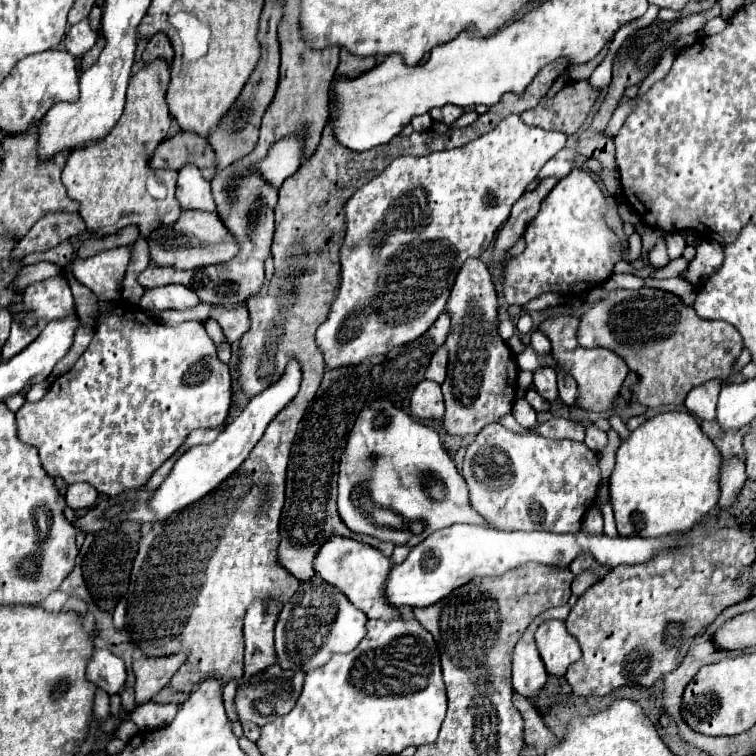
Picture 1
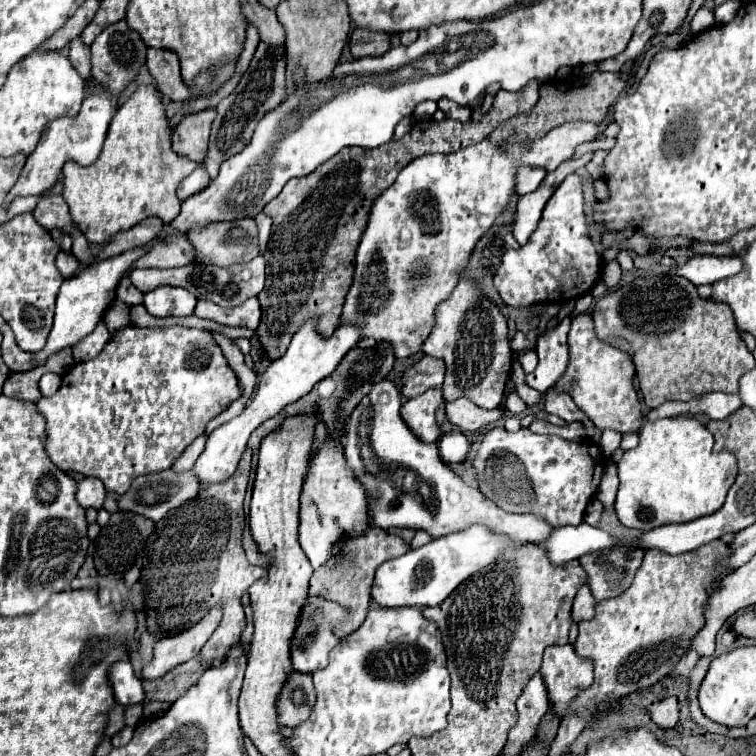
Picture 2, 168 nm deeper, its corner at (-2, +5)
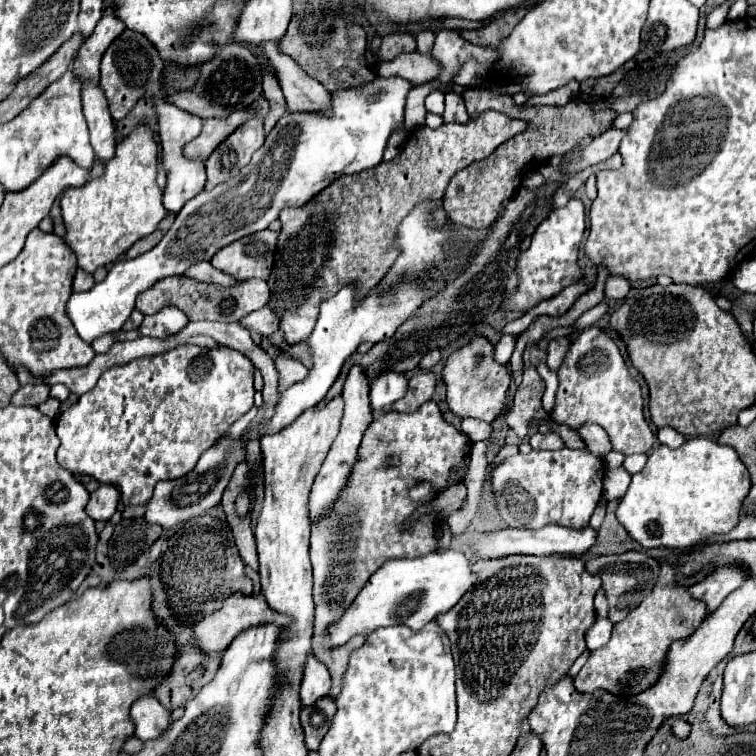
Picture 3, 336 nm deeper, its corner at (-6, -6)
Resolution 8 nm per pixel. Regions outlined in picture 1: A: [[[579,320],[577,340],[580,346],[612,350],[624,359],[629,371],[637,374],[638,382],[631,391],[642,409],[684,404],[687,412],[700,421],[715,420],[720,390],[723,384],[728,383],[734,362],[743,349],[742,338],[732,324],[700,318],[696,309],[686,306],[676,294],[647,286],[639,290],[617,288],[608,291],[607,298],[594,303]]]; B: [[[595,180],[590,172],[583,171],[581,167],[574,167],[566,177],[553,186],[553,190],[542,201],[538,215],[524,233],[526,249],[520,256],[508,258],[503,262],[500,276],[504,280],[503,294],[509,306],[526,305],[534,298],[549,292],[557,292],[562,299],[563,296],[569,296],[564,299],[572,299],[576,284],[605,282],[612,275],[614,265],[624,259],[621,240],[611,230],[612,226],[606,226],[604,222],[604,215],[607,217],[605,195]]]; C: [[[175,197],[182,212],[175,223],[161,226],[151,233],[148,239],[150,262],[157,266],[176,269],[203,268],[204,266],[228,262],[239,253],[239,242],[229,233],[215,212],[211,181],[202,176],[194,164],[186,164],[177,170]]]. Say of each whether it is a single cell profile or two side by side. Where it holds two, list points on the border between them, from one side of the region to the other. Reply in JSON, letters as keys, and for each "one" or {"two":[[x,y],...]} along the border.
{"A":{"two":[[722,384],[717,379],[712,379],[706,383],[696,385],[685,396],[683,403]]},"B":"one","C":{"two":[[182,210],[200,209],[209,212],[214,211]]}}

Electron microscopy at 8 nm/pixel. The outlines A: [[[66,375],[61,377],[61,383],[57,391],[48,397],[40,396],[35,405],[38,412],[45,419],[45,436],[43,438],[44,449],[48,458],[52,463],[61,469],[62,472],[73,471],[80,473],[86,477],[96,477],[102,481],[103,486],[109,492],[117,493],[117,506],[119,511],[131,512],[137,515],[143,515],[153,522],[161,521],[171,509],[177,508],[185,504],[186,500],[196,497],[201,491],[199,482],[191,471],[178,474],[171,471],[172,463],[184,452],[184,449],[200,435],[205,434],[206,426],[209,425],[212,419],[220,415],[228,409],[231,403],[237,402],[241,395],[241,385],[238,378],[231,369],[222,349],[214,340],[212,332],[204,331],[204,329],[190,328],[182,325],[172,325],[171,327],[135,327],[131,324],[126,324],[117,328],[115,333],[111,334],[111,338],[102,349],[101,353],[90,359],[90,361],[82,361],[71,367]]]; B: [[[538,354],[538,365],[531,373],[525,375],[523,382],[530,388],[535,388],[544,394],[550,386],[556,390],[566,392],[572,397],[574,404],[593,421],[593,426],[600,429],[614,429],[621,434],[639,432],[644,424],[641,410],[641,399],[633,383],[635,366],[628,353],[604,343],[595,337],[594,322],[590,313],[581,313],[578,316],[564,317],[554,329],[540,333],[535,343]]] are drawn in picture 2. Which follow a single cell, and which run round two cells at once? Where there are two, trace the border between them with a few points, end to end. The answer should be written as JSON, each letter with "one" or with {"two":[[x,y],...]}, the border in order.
{"A":{"two":[[170,468],[136,476],[126,490],[119,495]]},"B":{"two":[[572,316],[566,336],[569,354],[568,368],[555,385]]}}

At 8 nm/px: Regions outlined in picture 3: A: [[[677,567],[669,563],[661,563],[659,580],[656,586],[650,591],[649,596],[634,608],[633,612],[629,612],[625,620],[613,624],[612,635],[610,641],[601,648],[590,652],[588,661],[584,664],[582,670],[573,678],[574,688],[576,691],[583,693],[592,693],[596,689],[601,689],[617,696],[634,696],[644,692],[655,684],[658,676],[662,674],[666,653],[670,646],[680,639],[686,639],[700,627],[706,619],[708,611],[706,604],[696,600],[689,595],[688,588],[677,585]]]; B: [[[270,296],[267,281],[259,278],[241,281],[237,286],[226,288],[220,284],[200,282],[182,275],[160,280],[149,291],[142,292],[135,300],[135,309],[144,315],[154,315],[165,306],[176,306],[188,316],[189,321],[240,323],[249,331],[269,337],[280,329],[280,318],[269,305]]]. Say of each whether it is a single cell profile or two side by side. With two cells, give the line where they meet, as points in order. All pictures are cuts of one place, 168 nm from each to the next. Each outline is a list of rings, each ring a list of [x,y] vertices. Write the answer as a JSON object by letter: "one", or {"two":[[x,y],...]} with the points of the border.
{"A":"one","B":{"two":[[268,305],[263,305],[251,311],[241,318],[239,322]]}}

